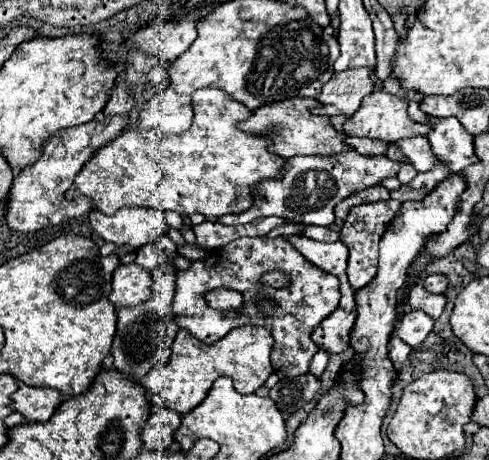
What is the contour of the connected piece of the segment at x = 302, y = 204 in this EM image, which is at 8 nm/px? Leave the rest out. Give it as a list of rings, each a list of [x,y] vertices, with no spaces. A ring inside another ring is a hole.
[[[349,151],[333,157],[291,157],[285,161],[283,179],[261,181],[255,189],[255,205],[241,215],[223,215],[217,221],[225,225],[245,225],[261,217],[283,217],[303,225],[331,225],[335,221],[333,209],[349,193],[381,183],[389,175],[397,175],[399,165],[389,157],[365,157]],[[303,161],[303,163],[301,163]]]

